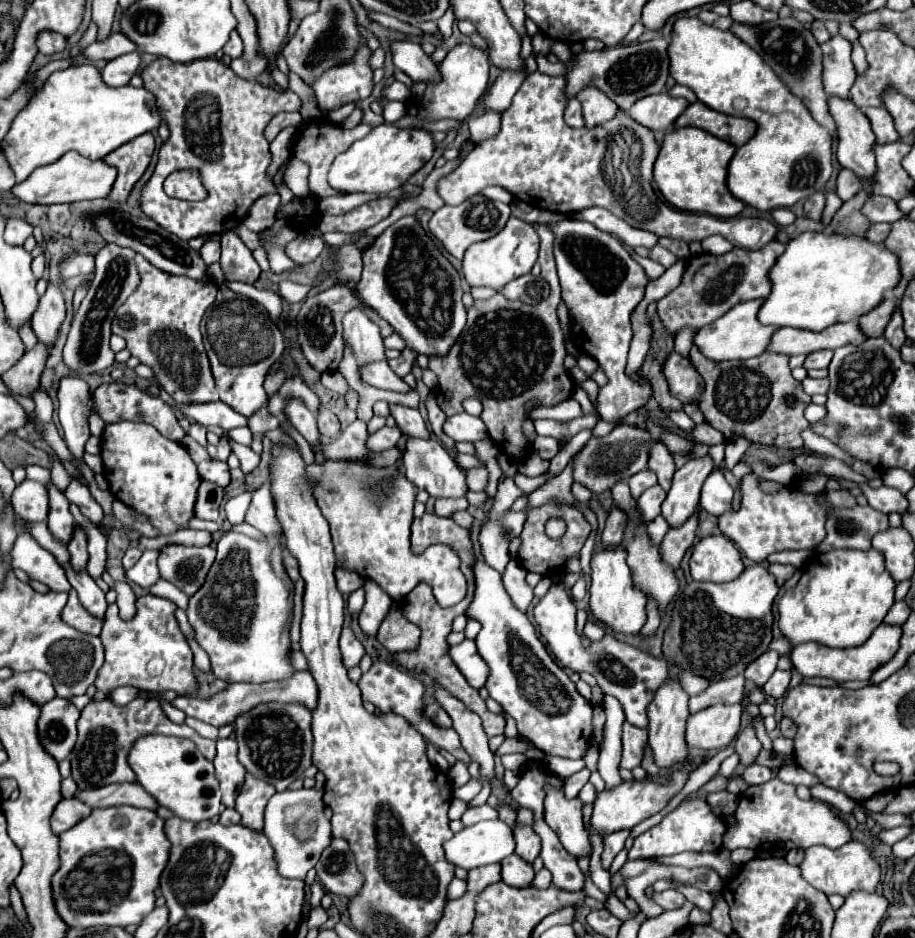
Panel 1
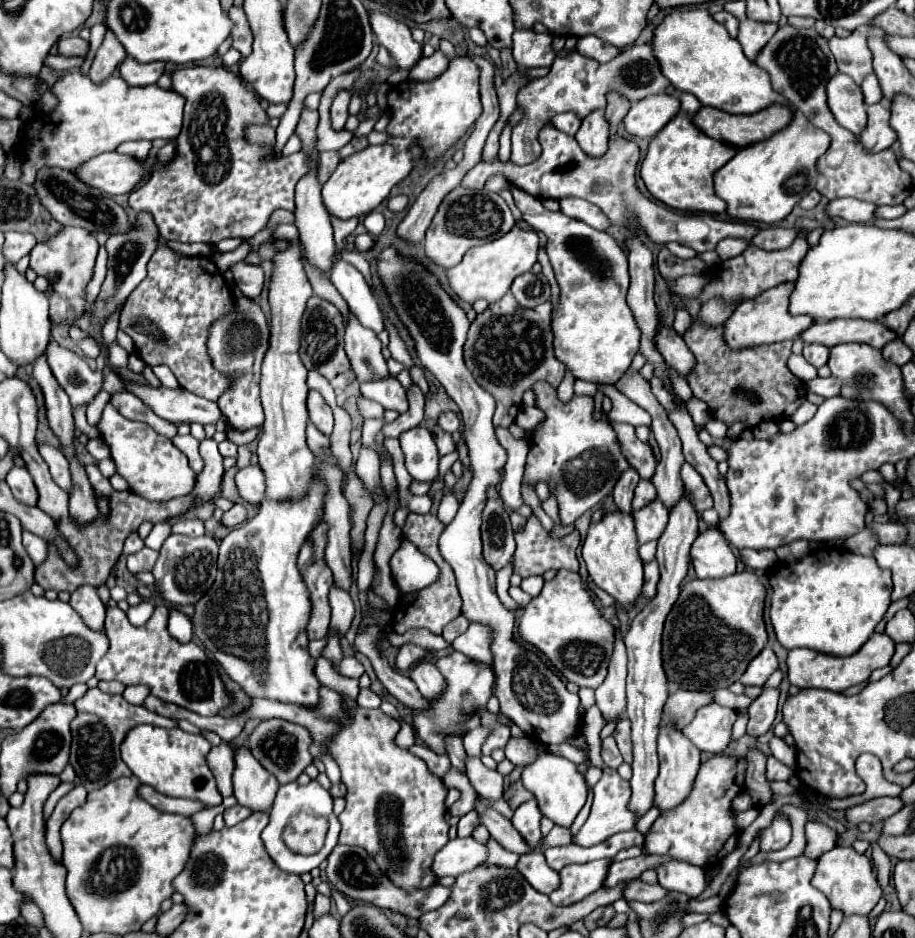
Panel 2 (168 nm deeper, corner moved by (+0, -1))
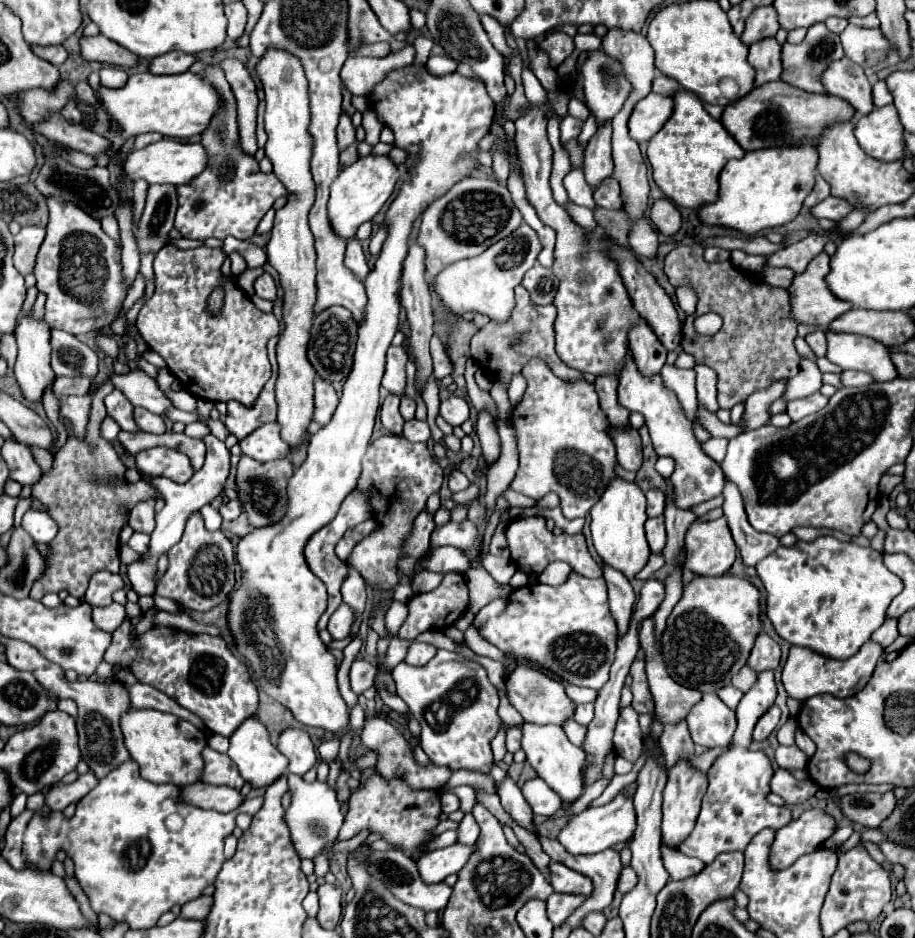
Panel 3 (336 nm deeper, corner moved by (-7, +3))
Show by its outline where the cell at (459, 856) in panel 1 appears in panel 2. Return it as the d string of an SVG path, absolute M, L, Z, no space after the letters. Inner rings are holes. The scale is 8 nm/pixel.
M472 836L450 840L434 858L432 870L436 876L460 876L478 868L488 858L488 842L478 842Z

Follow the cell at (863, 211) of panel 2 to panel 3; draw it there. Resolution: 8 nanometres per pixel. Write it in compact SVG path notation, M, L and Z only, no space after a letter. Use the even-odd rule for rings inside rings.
M829 196L829 198L825 198L823 202L819 202L817 206L813 206L811 208L811 214L815 216L815 218L829 218L829 220L841 220L841 218L845 218L849 212L853 210L853 206L849 204L849 202L845 202L845 200L841 200L841 198L833 198L833 196Z

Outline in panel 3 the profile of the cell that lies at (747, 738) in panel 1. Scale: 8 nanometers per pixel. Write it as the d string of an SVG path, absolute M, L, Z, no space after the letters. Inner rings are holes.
M777 770L771 780L771 792L779 794L787 806L801 804L809 800L819 788L815 788L813 780L795 780L787 770Z

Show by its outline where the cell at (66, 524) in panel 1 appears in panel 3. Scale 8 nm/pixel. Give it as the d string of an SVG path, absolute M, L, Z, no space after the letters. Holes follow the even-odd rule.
M33 448L33 456L37 456L37 464L41 466L43 472L49 472L51 464L53 464L53 456L47 452L47 450L39 450L39 448Z

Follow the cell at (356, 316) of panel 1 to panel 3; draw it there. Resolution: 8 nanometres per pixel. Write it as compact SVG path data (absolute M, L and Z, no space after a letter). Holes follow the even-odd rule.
M357 238L347 240L347 252L345 252L345 266L349 270L353 270L357 276L361 276L365 280L365 276L369 274L363 250L361 250L361 242Z

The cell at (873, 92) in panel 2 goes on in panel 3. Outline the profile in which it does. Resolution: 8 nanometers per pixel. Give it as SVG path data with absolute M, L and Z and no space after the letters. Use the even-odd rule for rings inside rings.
M877 80L877 82L873 84L873 104L875 104L875 108L893 104L893 96L891 96L891 92L887 90L887 84L885 84L883 80Z

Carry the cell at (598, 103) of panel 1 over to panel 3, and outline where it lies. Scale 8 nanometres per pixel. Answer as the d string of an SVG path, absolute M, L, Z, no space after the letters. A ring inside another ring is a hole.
M611 124L599 128L585 150L585 180L593 188L597 188L603 180L611 178L613 160L611 160Z

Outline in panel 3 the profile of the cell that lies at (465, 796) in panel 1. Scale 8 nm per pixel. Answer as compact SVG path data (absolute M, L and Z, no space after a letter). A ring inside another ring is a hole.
M451 792L441 794L441 810L443 810L445 814L451 814L451 812L459 810L459 798L457 798L455 794L451 794Z

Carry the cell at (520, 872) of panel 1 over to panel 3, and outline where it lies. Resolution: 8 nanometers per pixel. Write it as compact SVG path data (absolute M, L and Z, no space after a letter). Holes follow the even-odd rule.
M557 862L551 864L551 886L559 894L591 896L591 892L593 892L593 882L587 876L583 876L575 870L569 870Z

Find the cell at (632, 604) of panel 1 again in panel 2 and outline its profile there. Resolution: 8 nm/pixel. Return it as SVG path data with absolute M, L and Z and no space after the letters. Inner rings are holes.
M610 512L602 516L600 522L596 524L592 522L586 542L582 546L582 558L586 562L586 568L594 584L600 590L608 592L620 608L630 610L636 606L638 598L642 598L644 572L642 572L642 560L638 556L638 540L636 540L632 516L622 512Z

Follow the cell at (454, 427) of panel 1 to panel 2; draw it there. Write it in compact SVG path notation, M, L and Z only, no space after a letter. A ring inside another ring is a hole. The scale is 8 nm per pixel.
M442 412L440 418L438 418L438 424L440 424L442 430L446 430L450 434L454 434L454 432L460 430L460 418L454 412Z

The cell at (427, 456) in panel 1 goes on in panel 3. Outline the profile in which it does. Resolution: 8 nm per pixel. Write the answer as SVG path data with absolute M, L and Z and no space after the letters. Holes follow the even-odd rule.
M417 418L407 420L403 426L403 436L411 442L427 442L431 438L431 430L427 422L421 422Z

